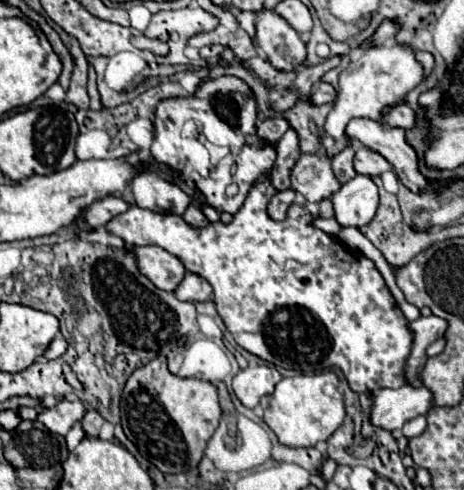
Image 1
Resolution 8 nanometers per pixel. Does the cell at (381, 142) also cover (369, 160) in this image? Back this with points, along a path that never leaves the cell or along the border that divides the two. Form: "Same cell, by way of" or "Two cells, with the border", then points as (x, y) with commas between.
Two cells, with the border (365, 147), (382, 155), (389, 162), (392, 170)

